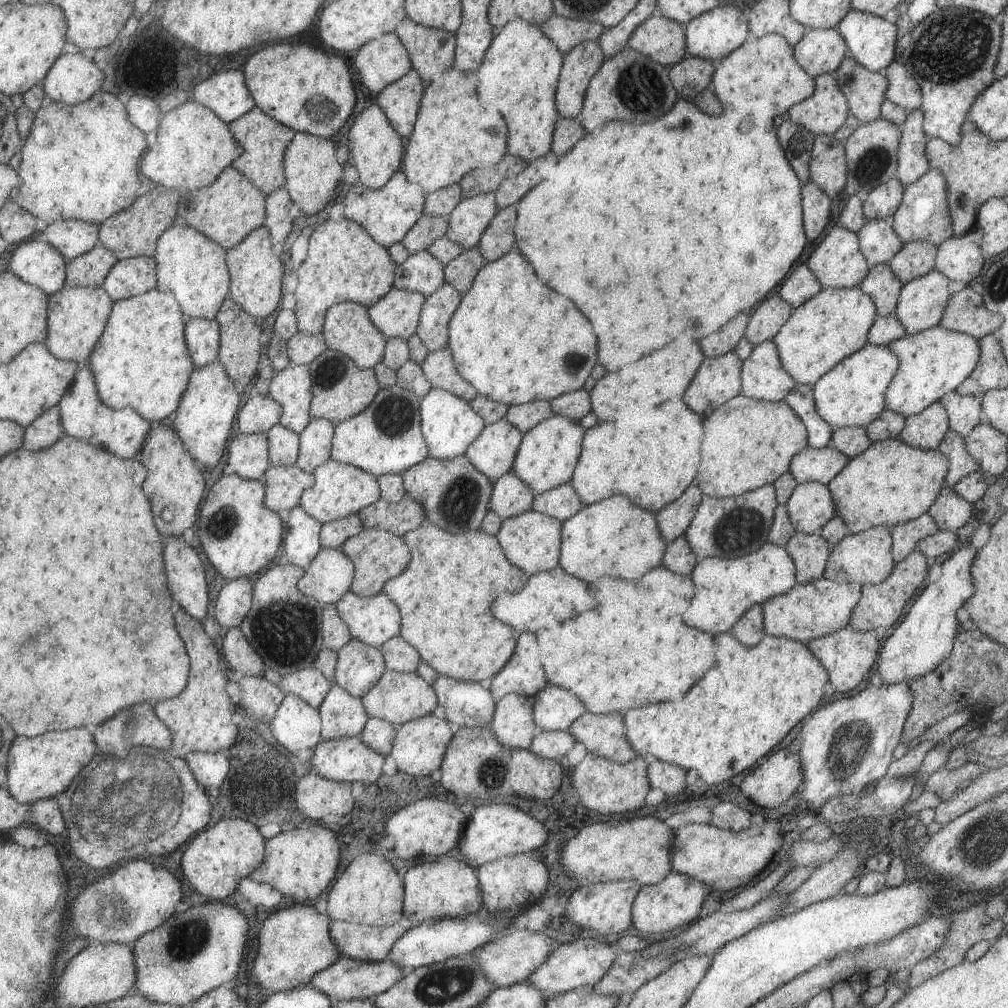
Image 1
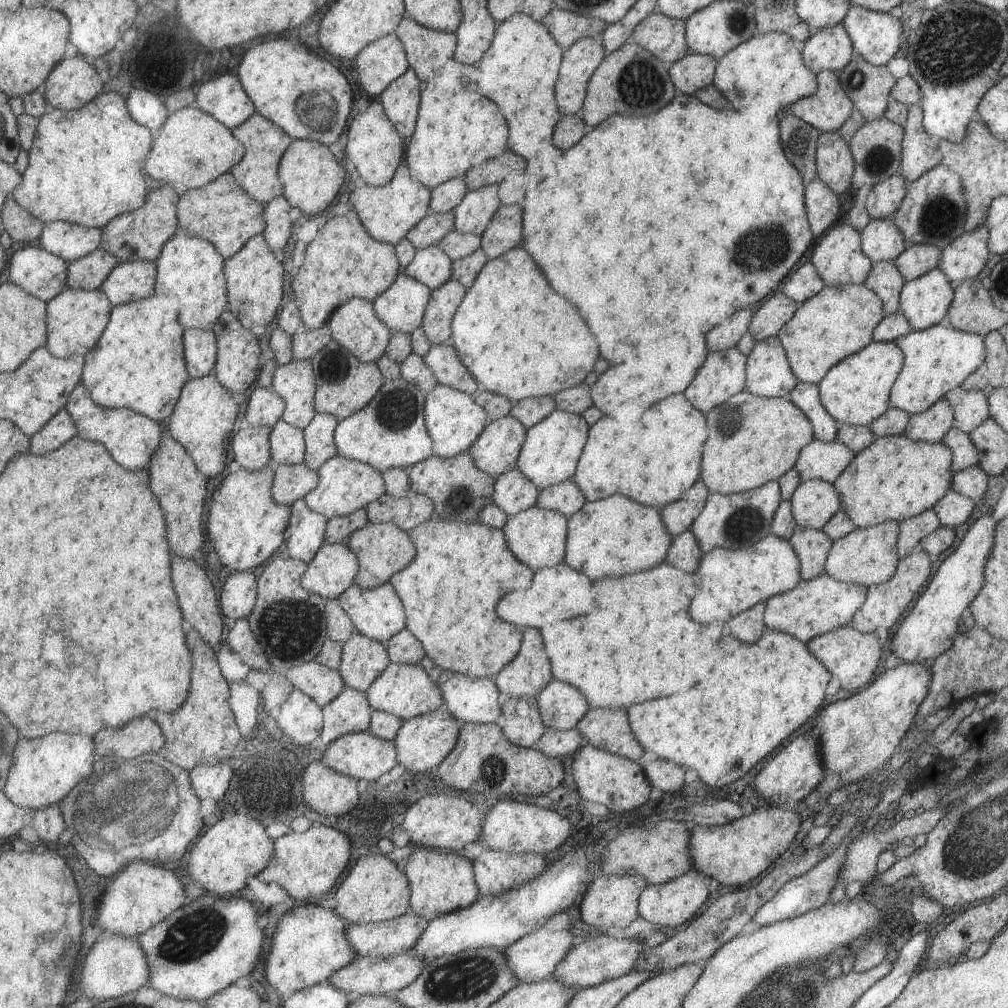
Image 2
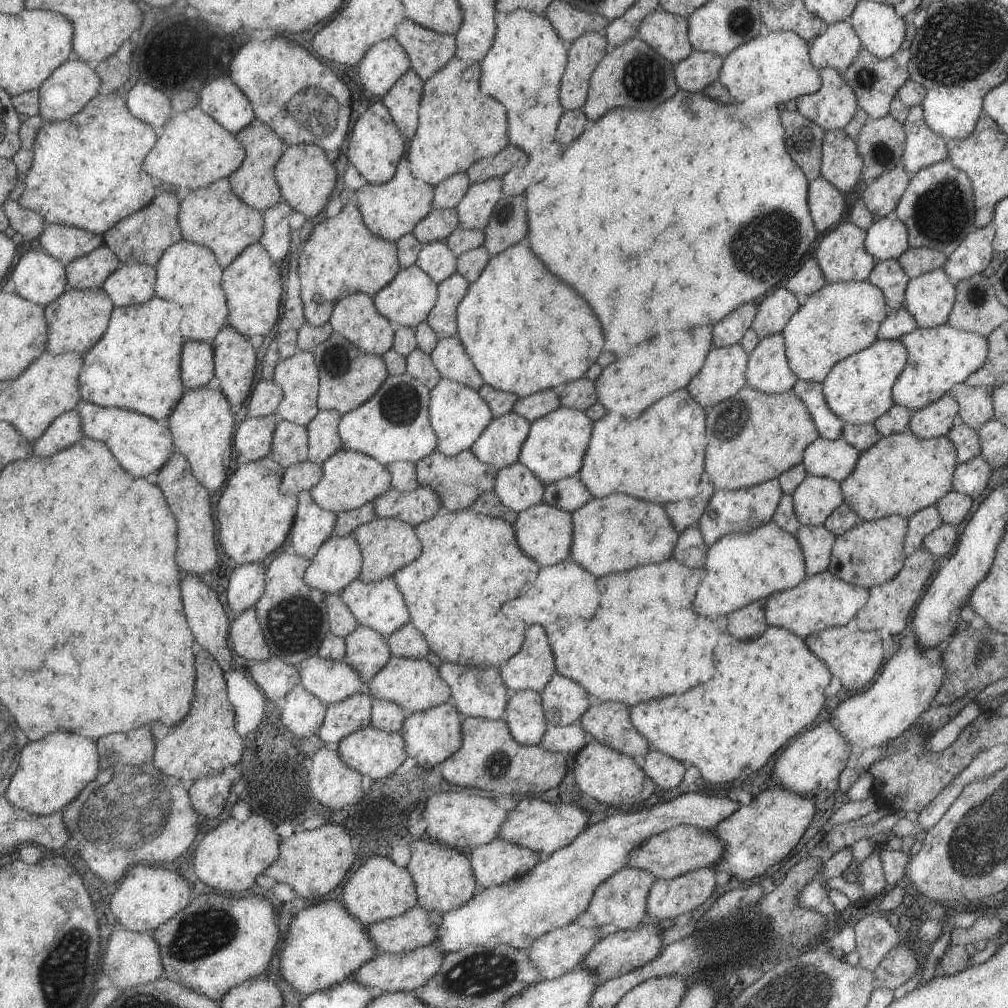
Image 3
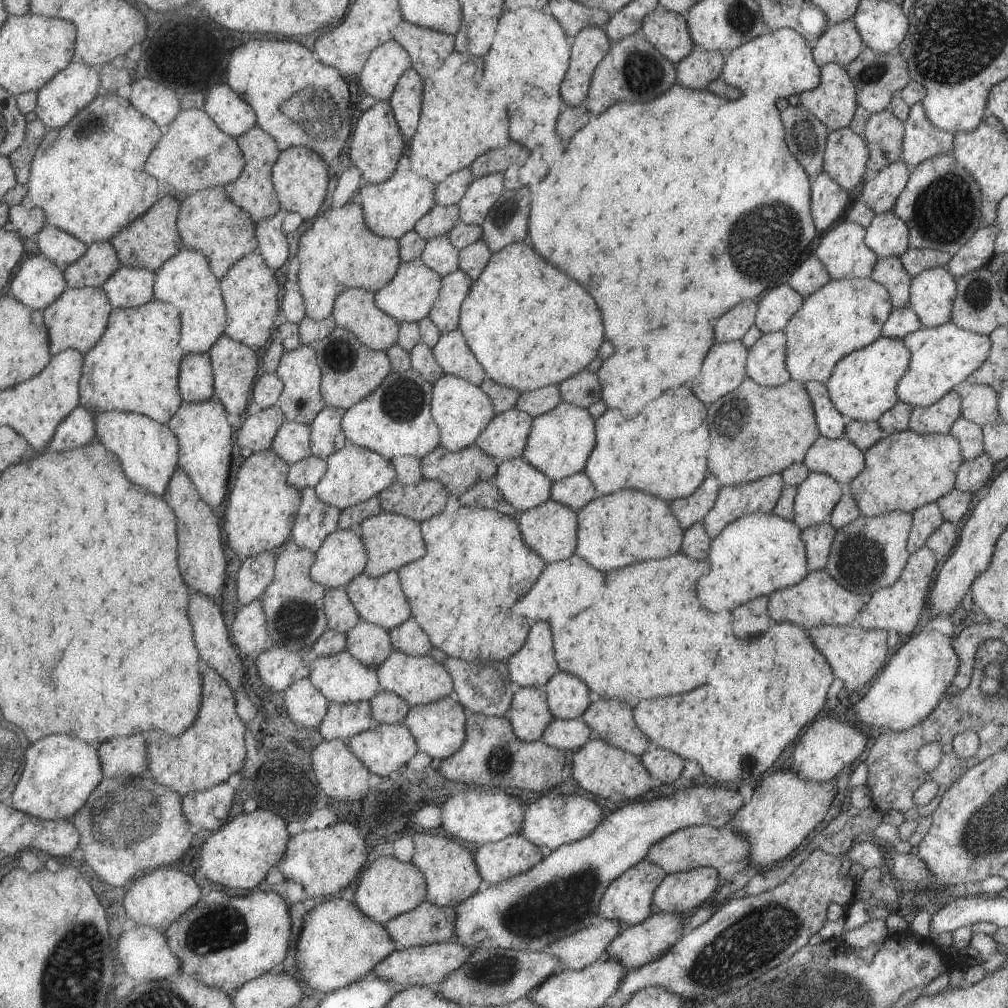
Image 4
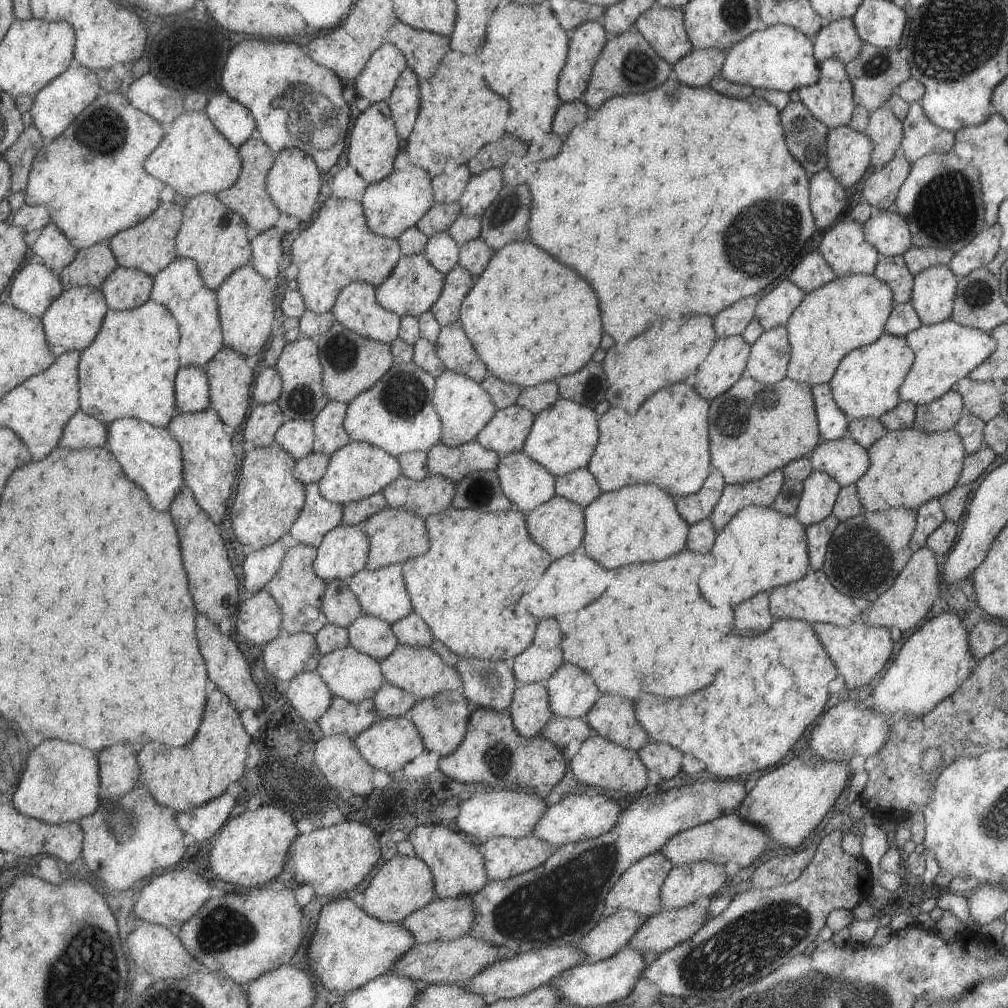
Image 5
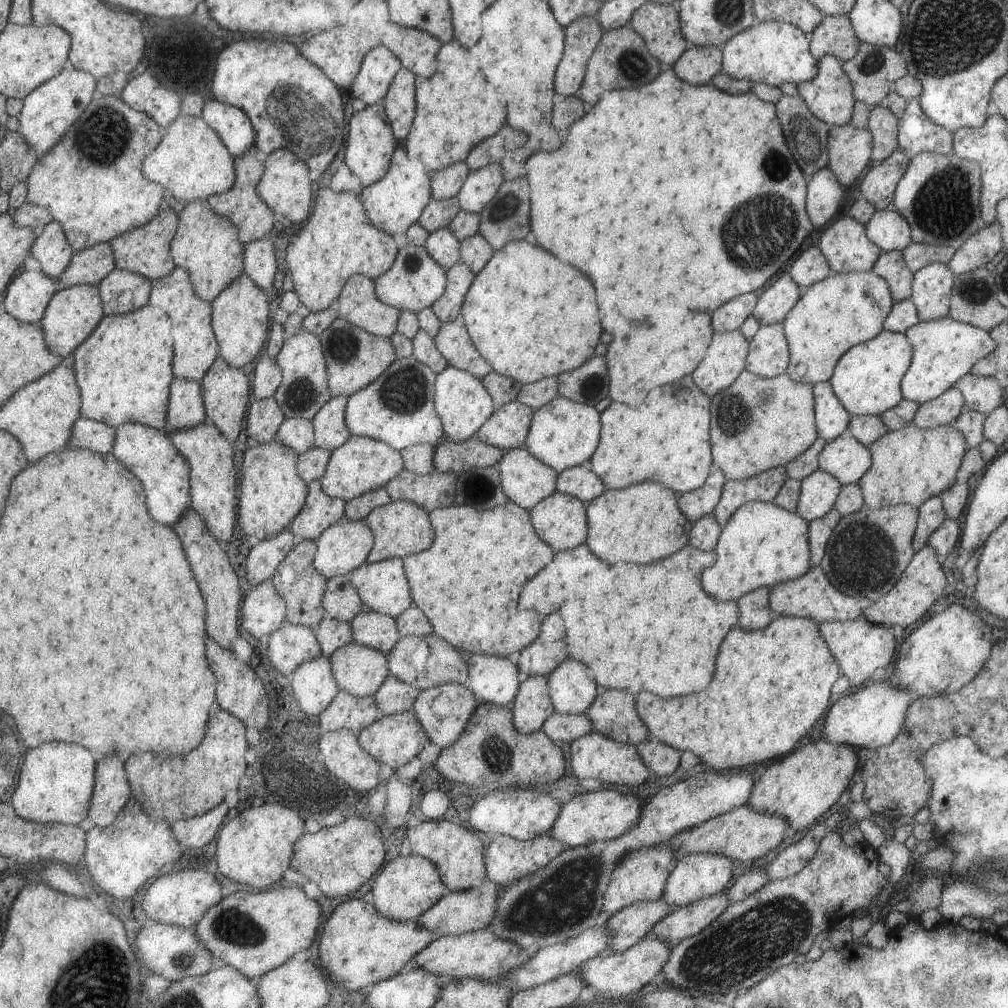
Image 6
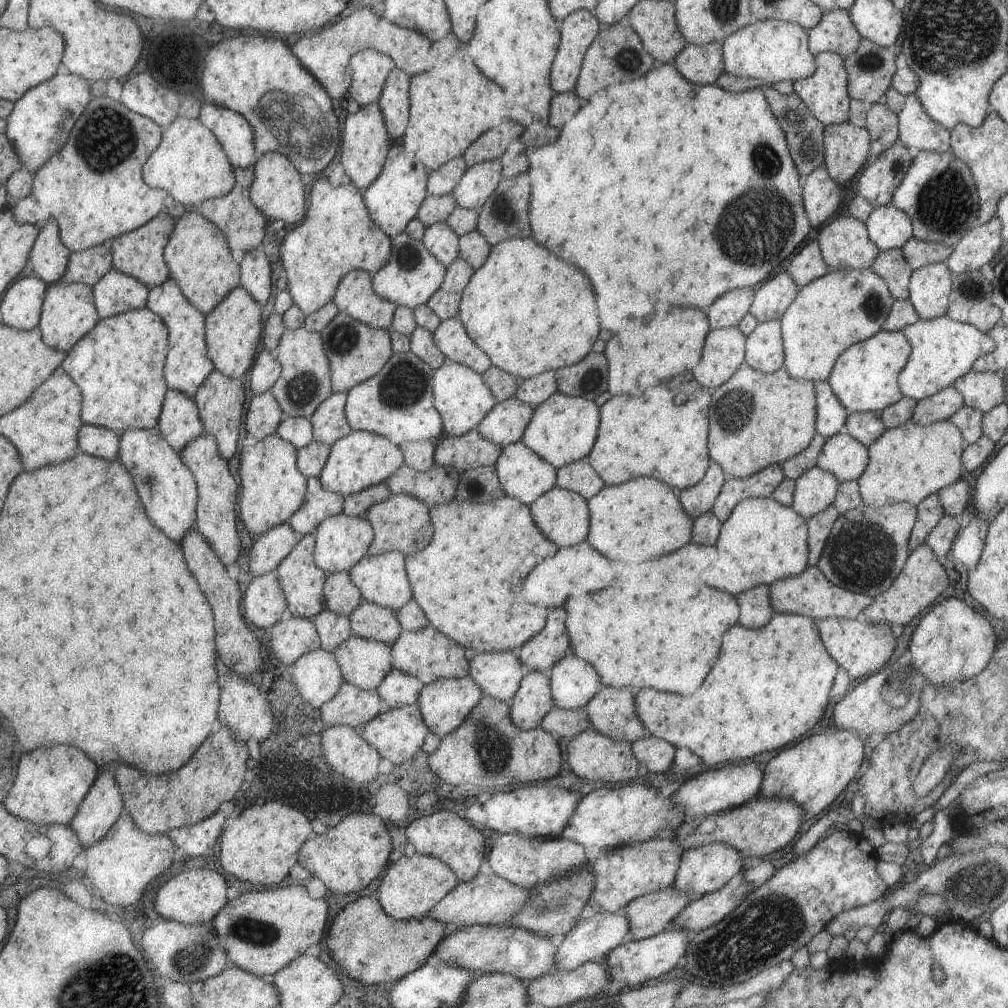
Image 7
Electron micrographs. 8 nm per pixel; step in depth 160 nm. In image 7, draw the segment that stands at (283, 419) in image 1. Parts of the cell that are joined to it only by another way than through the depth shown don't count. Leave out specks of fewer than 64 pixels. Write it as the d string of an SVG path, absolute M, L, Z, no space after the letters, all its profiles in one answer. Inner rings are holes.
M304 326L295 330L285 329L279 337L276 348L276 359L281 365L281 372L276 384L272 386L270 393L276 397L276 401L283 411L284 417L308 417L313 411L332 393L330 387L330 372L328 360L322 347L322 338L319 331L308 331Z

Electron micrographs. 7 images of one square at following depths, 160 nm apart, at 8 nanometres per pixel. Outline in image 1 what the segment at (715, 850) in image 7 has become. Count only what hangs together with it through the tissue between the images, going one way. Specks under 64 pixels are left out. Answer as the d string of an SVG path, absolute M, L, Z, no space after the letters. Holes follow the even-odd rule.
M671 871L654 885L640 886L630 910L631 924L639 932L646 932L647 936L666 930L684 928L699 914L701 904L710 891L711 889L700 880Z

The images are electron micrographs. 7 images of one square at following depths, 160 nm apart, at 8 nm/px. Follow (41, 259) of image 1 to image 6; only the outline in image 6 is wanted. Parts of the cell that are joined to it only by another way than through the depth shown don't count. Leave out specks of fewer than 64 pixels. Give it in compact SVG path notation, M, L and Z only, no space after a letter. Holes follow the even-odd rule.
M24 271L9 285L4 304L7 312L26 323L40 323L45 318L46 310L53 297L60 290L59 282L45 271Z

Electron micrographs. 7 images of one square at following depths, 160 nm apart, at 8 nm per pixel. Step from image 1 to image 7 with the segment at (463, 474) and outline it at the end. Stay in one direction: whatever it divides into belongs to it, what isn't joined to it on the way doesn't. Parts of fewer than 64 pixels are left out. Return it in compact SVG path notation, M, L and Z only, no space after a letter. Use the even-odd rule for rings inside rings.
M476 429L458 437L443 435L435 441L434 464L452 466L459 472L475 467L494 466L502 448L486 441Z

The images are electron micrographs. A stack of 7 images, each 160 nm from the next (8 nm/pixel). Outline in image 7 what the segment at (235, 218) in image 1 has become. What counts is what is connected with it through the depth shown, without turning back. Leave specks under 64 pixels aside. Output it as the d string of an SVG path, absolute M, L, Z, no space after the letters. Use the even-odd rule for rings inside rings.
M188 211L180 217L165 254L173 278L187 298L206 315L228 297L232 290L241 286L241 265L234 257L224 230L203 213Z

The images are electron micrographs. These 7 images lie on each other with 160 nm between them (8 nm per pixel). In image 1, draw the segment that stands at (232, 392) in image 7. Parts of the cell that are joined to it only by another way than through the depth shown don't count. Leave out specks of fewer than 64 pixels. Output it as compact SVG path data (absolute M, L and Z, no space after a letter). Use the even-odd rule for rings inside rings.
M232 297L225 299L220 313L216 316L222 328L222 339L220 340L219 361L227 367L229 376L241 384L247 384L255 372L257 372L257 362L261 356L261 346L259 346L259 328L258 324L253 322L253 317L249 316L241 305Z

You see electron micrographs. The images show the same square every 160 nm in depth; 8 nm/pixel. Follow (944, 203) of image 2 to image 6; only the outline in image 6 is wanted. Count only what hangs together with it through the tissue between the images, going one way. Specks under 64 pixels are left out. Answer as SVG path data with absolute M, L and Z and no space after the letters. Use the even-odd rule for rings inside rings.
M921 151L913 155L907 165L905 174L897 182L891 202L910 228L913 243L949 247L957 250L979 228L985 226L979 216L980 206L980 164L977 161L960 159L957 155L937 154L931 151Z

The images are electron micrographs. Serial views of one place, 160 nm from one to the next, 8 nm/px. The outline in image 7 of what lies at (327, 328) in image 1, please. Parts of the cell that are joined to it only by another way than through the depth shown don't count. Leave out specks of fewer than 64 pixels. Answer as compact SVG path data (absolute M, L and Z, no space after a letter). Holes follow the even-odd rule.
M353 269L341 278L337 283L336 293L332 301L339 311L343 311L345 314L351 316L351 318L374 329L389 330L392 325L394 310L397 307L396 304L379 298L379 296L373 292L371 274L359 269Z

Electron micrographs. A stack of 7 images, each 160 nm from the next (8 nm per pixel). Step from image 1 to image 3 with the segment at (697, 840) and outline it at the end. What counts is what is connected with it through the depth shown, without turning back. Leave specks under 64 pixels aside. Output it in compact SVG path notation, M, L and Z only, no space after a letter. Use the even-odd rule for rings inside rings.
M769 783L749 804L741 805L714 826L711 834L724 844L724 850L711 868L726 872L743 884L758 880L775 862L787 858L813 820L815 811L812 798Z

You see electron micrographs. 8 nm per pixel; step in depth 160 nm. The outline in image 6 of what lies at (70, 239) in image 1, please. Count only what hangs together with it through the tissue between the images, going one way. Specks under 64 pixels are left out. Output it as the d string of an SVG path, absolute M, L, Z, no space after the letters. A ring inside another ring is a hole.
M55 220L44 227L31 252L41 264L41 270L56 280L69 268L75 256L64 226Z

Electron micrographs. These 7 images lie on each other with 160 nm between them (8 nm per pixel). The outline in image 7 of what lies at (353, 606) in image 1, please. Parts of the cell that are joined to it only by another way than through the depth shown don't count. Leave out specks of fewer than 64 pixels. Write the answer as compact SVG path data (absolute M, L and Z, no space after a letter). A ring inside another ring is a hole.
M389 551L377 556L365 554L347 573L353 586L359 589L360 597L365 602L380 607L389 607L393 612L396 612L412 598L411 585L407 580L402 552Z

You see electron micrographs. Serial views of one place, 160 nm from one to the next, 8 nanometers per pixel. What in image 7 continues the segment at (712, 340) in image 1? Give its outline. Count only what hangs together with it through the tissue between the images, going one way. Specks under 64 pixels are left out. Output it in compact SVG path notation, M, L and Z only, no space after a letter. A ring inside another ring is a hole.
M751 287L733 289L722 294L707 308L710 328L737 327L741 317L748 312L753 297Z

